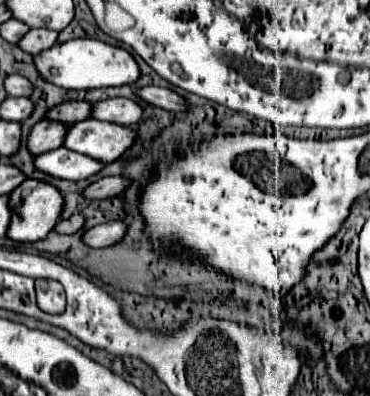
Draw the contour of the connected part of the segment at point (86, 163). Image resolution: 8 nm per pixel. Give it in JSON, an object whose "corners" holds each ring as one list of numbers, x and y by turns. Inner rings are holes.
{"corners":[[55,148,41,156,35,156,33,166,47,176,77,182,97,174,103,168,103,162,93,160,89,156,81,156,77,152,69,152,67,148]]}

